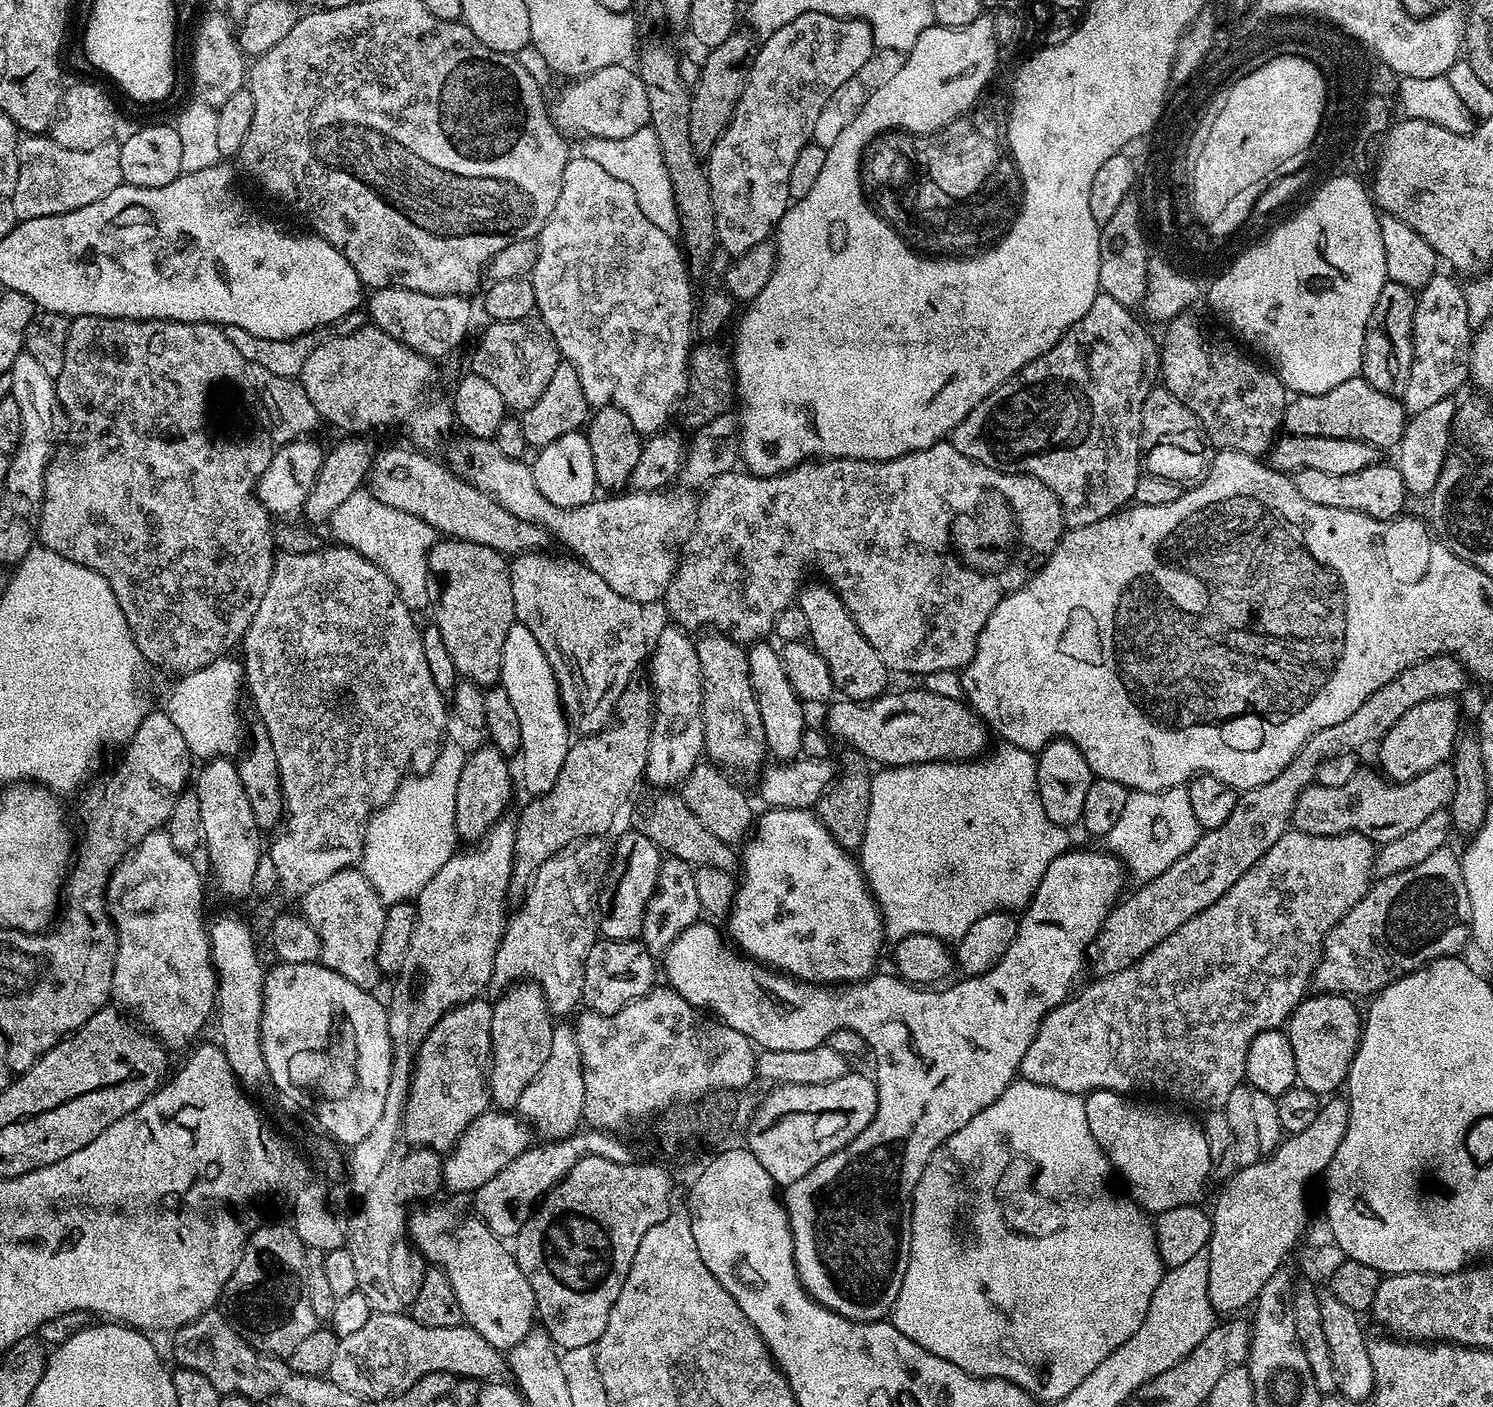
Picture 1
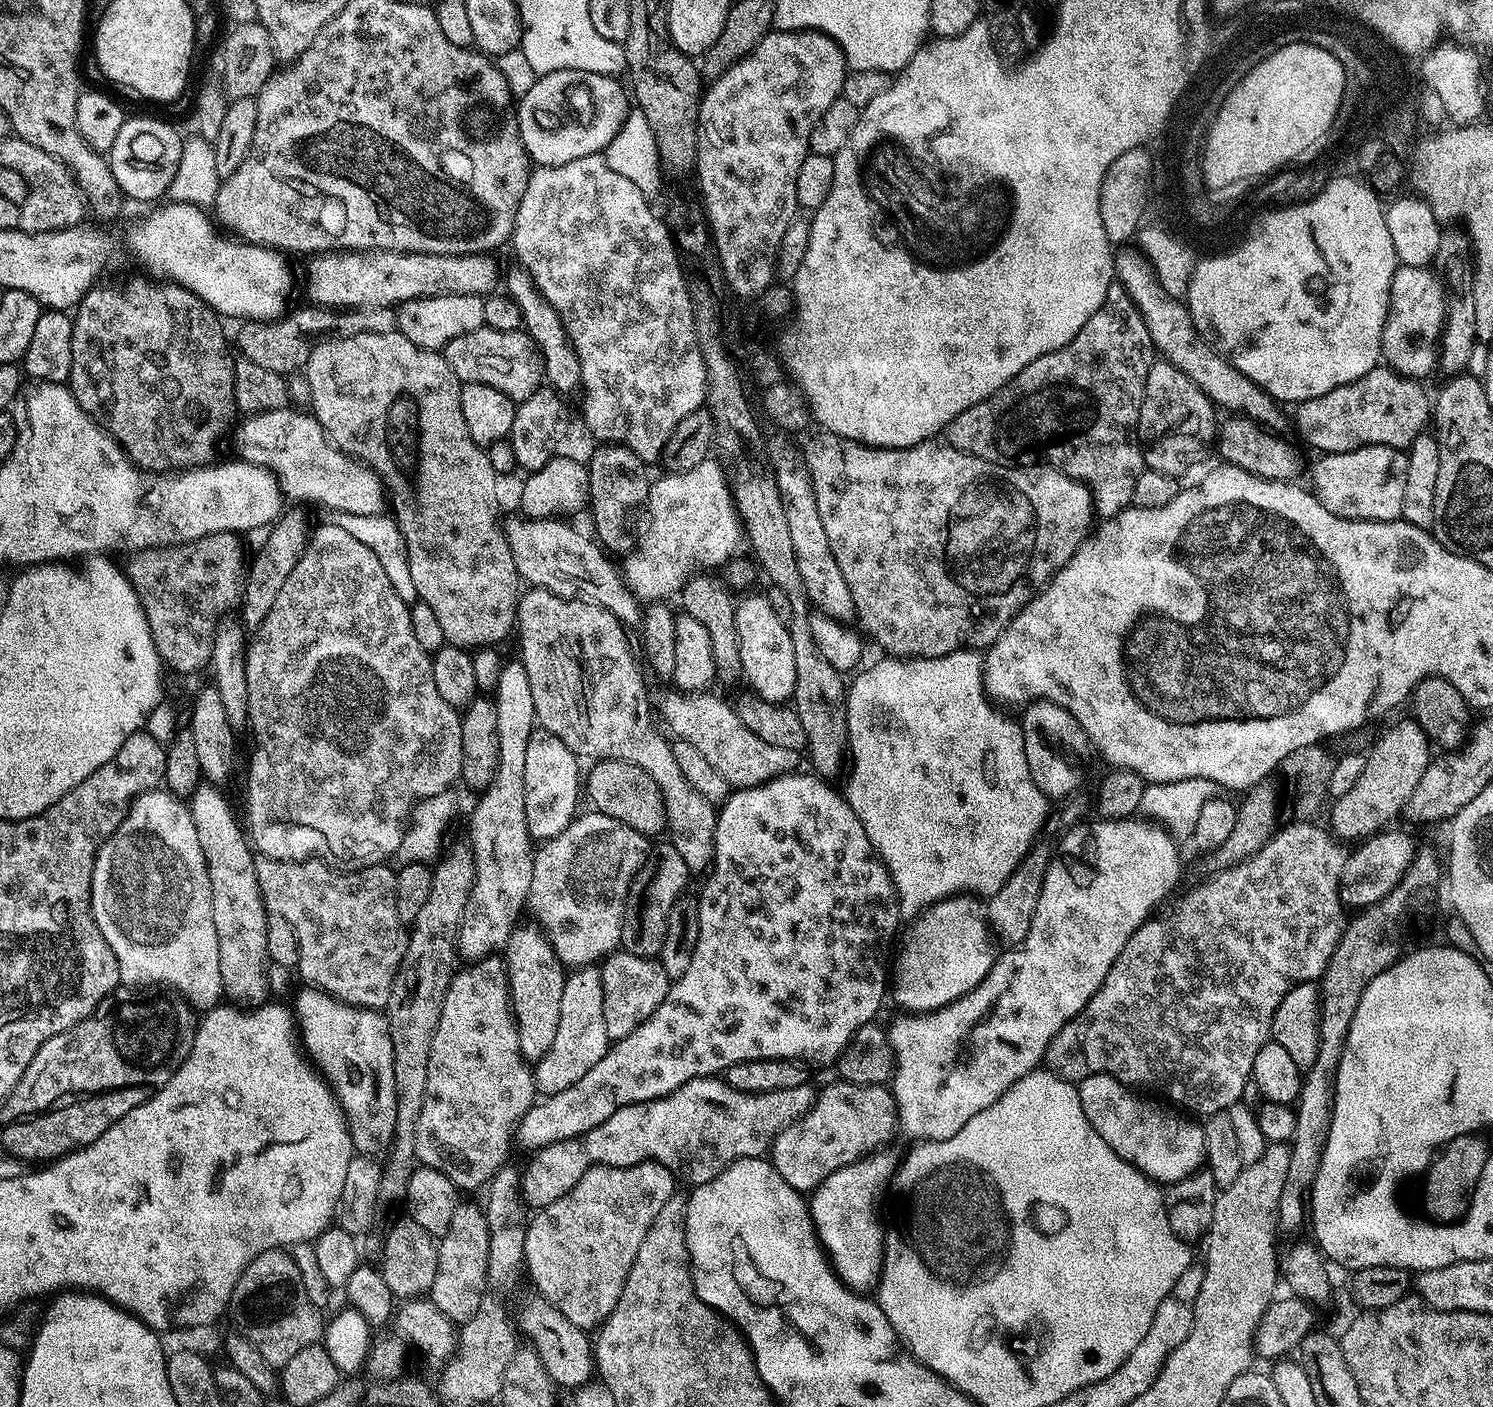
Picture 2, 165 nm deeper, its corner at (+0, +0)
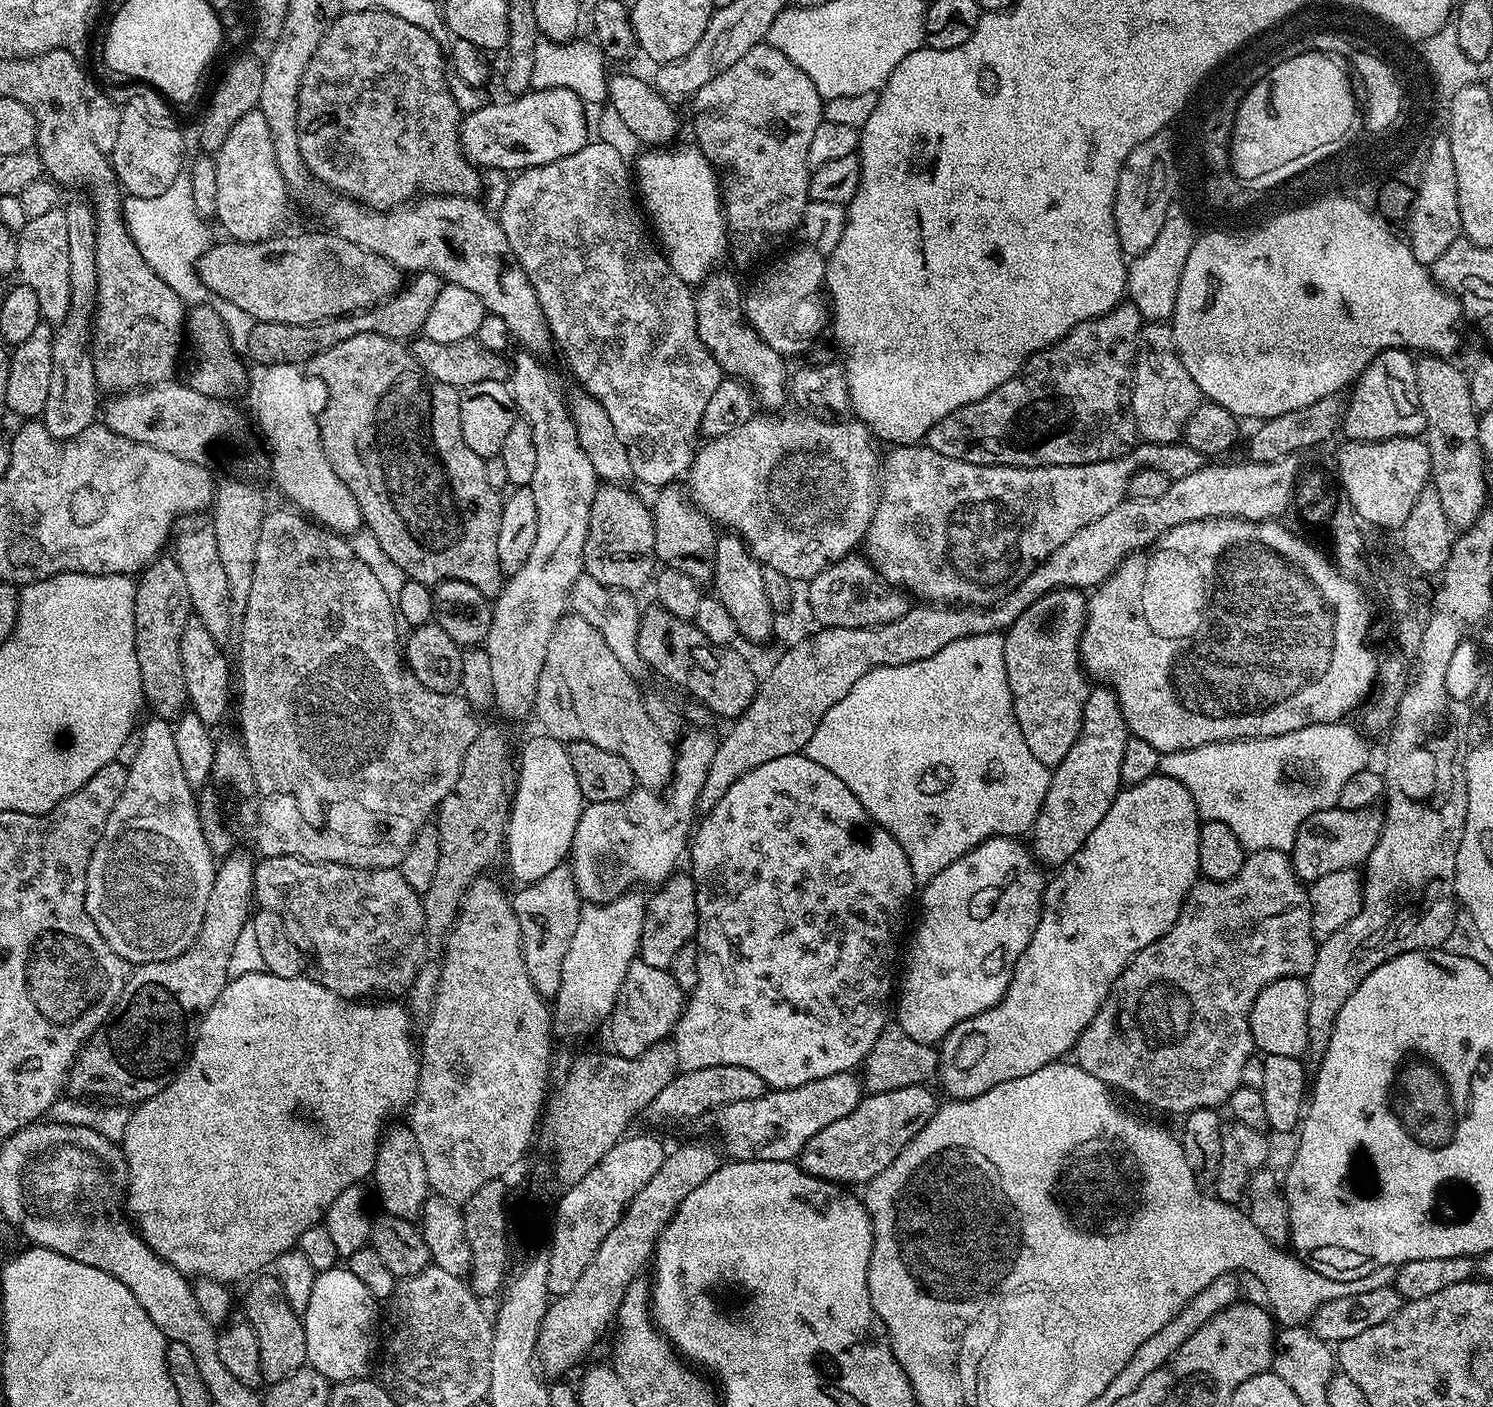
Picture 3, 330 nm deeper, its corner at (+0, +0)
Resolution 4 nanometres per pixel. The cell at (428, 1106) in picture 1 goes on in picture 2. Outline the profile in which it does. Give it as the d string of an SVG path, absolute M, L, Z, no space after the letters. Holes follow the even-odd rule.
M496 954L482 956L465 964L468 965L465 968L463 965L450 982L450 986L446 990L446 1002L442 1002L442 1018L438 1018L438 1030L434 1030L434 1042L430 1046L430 1074L426 1074L426 1098L422 1102L422 1114L418 1118L418 1126L416 1127L417 1161L425 1168L433 1168L446 1174L446 1178L450 1178L450 1182L454 1182L454 1186L458 1190L464 1190L464 1188L483 1189L492 1179L492 1175L499 1168L504 1167L509 1159L508 1147L511 1146L512 1140L514 1144L520 1120L530 1111L538 1096L533 1065L525 1060L522 1046L518 1040L516 1018L512 1008L512 991L508 984L507 964Z

